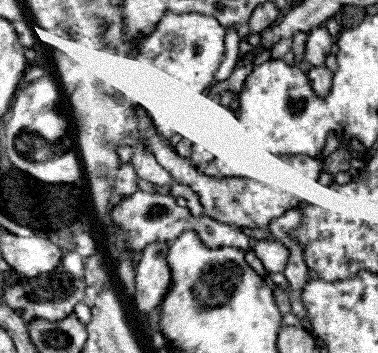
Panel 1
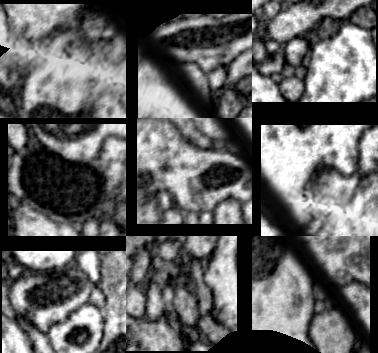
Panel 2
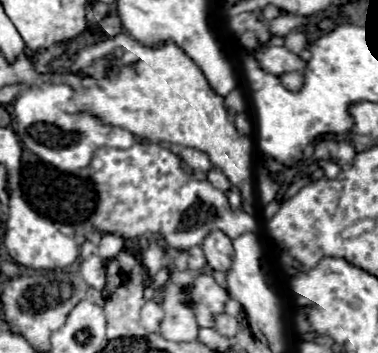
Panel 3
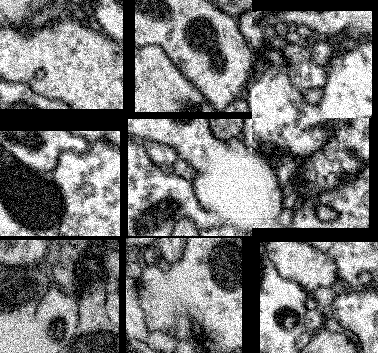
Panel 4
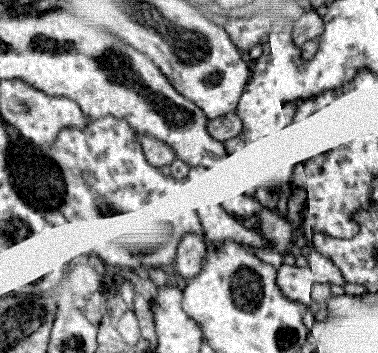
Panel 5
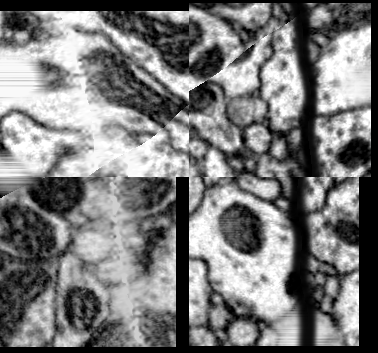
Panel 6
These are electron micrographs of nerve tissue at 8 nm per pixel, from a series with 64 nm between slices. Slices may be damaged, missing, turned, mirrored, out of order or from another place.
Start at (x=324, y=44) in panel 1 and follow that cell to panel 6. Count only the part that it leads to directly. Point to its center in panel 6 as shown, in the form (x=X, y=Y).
(x=322, y=15)

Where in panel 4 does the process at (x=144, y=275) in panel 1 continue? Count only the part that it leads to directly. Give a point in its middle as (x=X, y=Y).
(x=171, y=242)

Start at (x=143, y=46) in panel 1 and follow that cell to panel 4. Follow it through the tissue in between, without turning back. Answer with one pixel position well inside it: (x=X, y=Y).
(x=206, y=46)

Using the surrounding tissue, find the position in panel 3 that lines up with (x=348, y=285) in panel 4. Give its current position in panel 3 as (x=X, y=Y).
(x=310, y=271)

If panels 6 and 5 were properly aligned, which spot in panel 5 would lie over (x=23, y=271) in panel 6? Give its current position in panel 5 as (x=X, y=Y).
(x=20, y=307)

